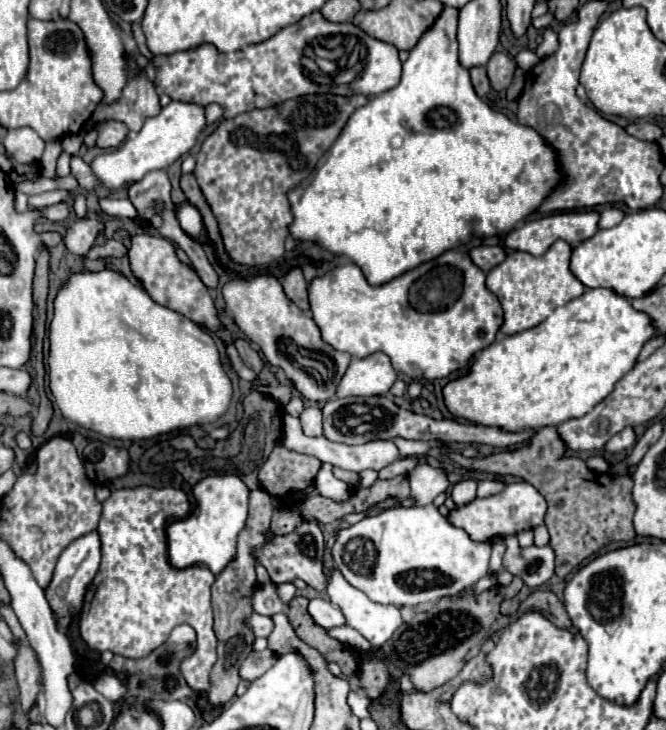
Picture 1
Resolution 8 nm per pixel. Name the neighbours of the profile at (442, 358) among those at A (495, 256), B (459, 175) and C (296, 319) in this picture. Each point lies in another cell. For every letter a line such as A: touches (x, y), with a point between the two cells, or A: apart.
A: touches (475, 264)
B: touches (399, 274)
C: touches (324, 341)

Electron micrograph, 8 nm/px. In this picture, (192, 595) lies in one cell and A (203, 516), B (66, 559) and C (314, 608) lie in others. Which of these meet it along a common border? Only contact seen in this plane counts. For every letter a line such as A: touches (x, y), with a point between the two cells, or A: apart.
A: touches (168, 551)
B: touches (96, 571)
C: apart

